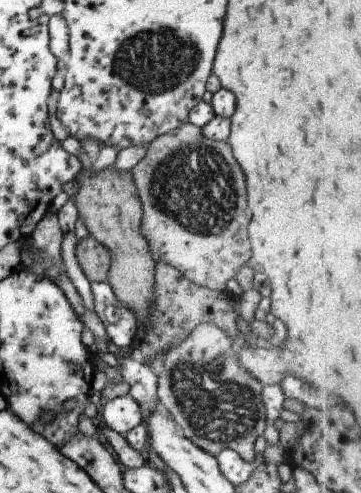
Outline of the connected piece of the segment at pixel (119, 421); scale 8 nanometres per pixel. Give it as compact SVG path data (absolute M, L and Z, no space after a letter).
M128 394L108 401L101 407L100 413L107 428L122 435L130 432L141 421L137 402Z

